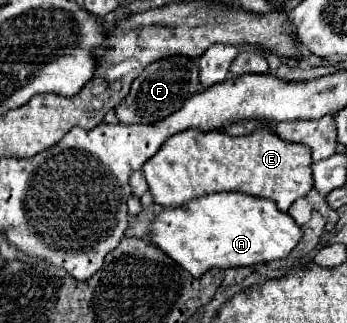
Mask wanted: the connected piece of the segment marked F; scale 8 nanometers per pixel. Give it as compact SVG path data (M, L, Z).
M147 67L131 85L129 95L121 101L121 105L115 109L117 119L121 125L135 125L135 123L157 123L177 109L183 107L183 103L195 95L201 89L199 83L199 71L197 69L185 69L185 67L175 67L175 69L155 69Z

